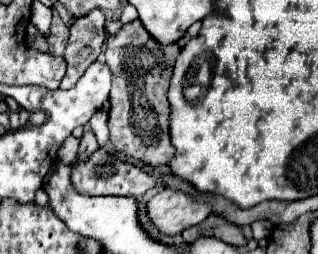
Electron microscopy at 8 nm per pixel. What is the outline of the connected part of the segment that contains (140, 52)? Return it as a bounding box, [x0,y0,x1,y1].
[107,24,179,166]

